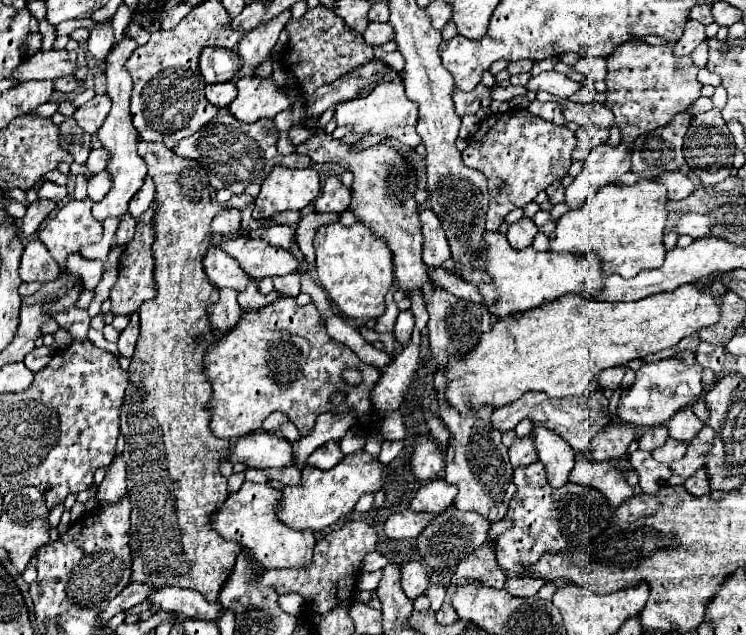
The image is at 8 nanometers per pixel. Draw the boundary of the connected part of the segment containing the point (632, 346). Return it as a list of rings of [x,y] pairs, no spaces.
[[[715,281],[707,291],[697,291],[693,285],[681,285],[669,293],[649,295],[631,303],[607,303],[597,299],[585,299],[583,295],[565,295],[541,309],[531,309],[519,313],[517,319],[499,319],[493,329],[481,335],[473,355],[465,355],[461,363],[449,367],[449,387],[447,401],[461,413],[469,407],[481,407],[489,403],[491,407],[503,407],[519,399],[525,391],[543,391],[549,397],[575,397],[581,395],[589,381],[597,377],[599,371],[607,367],[627,367],[631,361],[641,359],[649,353],[659,353],[663,349],[675,347],[683,337],[717,323],[719,319],[719,297],[727,289]]]

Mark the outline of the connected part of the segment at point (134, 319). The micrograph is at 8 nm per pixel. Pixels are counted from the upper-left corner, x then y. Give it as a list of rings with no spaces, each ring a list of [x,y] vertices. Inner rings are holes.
[[[133,313],[133,315],[129,317],[129,325],[121,331],[119,341],[117,341],[119,353],[121,353],[121,355],[125,355],[125,357],[133,355],[133,347],[135,347],[137,335],[139,335],[139,315]]]

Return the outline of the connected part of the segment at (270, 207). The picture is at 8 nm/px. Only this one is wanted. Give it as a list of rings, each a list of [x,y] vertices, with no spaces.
[[[283,165],[273,167],[271,175],[263,181],[261,191],[255,199],[253,219],[265,221],[279,211],[307,207],[321,191],[319,175],[313,167],[289,169]]]

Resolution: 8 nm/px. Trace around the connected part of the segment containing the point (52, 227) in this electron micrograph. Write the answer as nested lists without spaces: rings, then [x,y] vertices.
[[[89,197],[83,201],[73,199],[63,205],[51,221],[47,221],[43,231],[39,231],[39,239],[59,263],[61,273],[65,273],[65,257],[69,253],[101,239],[103,227],[93,219],[91,205],[93,201]]]

